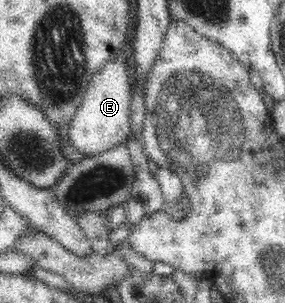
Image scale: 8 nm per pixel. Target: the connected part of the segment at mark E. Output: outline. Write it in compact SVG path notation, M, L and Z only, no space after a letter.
M128 51L104 63L96 71L86 89L82 105L69 122L69 144L85 157L112 150L118 144L124 144L131 135L131 101L135 85L132 86L132 73L128 71L133 70L134 64L126 61L127 56Z

